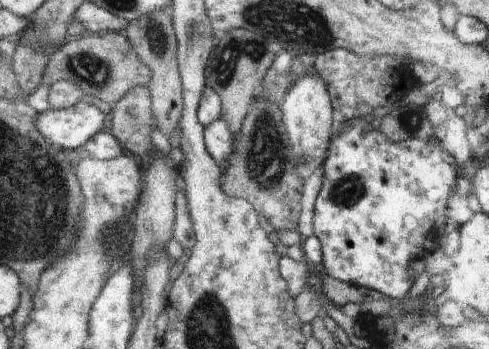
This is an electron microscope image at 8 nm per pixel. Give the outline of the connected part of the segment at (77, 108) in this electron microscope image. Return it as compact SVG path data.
M83 101L69 108L49 108L35 118L39 134L63 150L73 150L86 144L103 130L105 114Z

